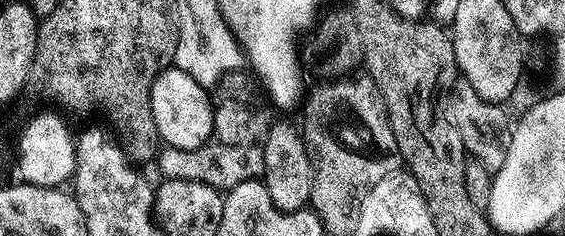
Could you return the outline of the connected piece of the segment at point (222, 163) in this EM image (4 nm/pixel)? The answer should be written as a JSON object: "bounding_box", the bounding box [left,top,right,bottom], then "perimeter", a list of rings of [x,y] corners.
{"bounding_box":[156,74,276,193],"perimeter":[[[242,74],[227,75],[217,88],[214,131],[199,151],[166,153],[170,155],[162,153],[157,156],[156,164],[162,170],[162,179],[200,181],[225,193],[244,181],[261,176],[264,169],[264,141],[268,141],[268,129],[275,122],[276,115],[263,88],[249,74]]]}

